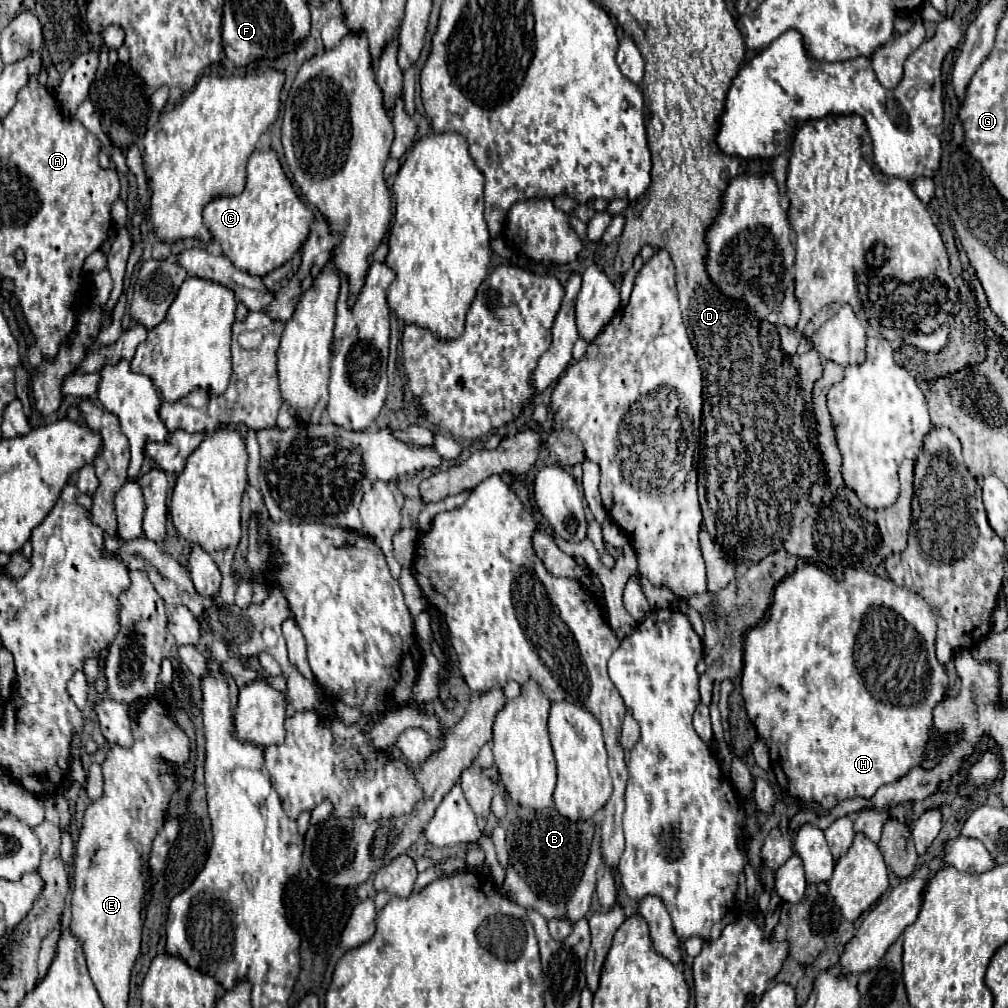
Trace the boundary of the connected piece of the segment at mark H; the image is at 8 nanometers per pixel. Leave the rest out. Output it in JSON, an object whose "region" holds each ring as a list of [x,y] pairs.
{"region":[[[806,564],[798,568],[794,574],[786,576],[776,586],[766,624],[756,626],[746,634],[746,654],[744,654],[744,670],[742,670],[744,708],[758,736],[768,746],[770,762],[772,762],[772,770],[776,774],[778,786],[790,796],[806,804],[816,804],[830,810],[840,800],[846,800],[846,798],[856,798],[856,796],[872,798],[880,786],[900,780],[902,776],[908,774],[910,768],[918,766],[924,756],[924,746],[928,742],[928,734],[932,728],[932,710],[944,700],[946,686],[948,686],[946,670],[936,660],[934,636],[936,636],[936,618],[932,616],[932,610],[928,608],[924,598],[916,596],[908,588],[896,586],[888,578],[880,578],[866,570],[856,570],[848,566],[844,570],[844,578],[836,580],[814,564]]]}

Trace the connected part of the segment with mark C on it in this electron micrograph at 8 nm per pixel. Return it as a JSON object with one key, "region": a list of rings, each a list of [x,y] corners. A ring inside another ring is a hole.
{"region":[[[264,150],[250,156],[246,188],[240,196],[218,198],[204,208],[204,224],[222,246],[222,254],[238,268],[252,276],[266,276],[280,264],[288,262],[308,238],[312,212],[296,196],[292,182],[286,178],[276,152]]]}

